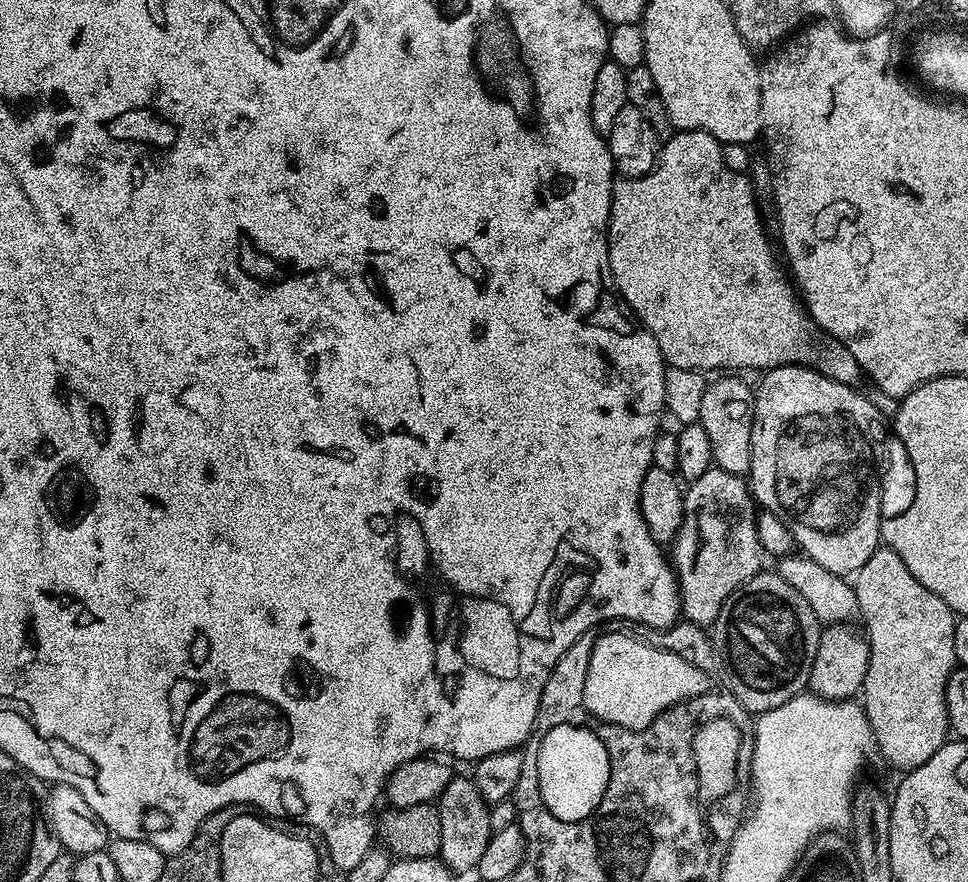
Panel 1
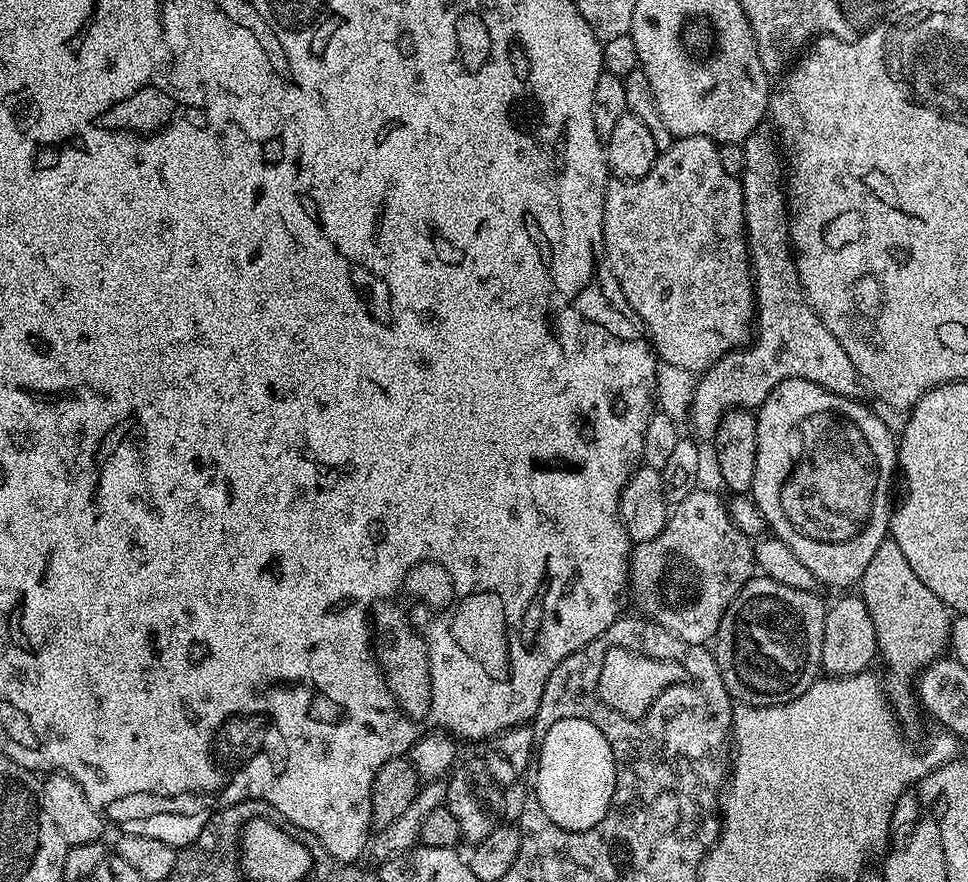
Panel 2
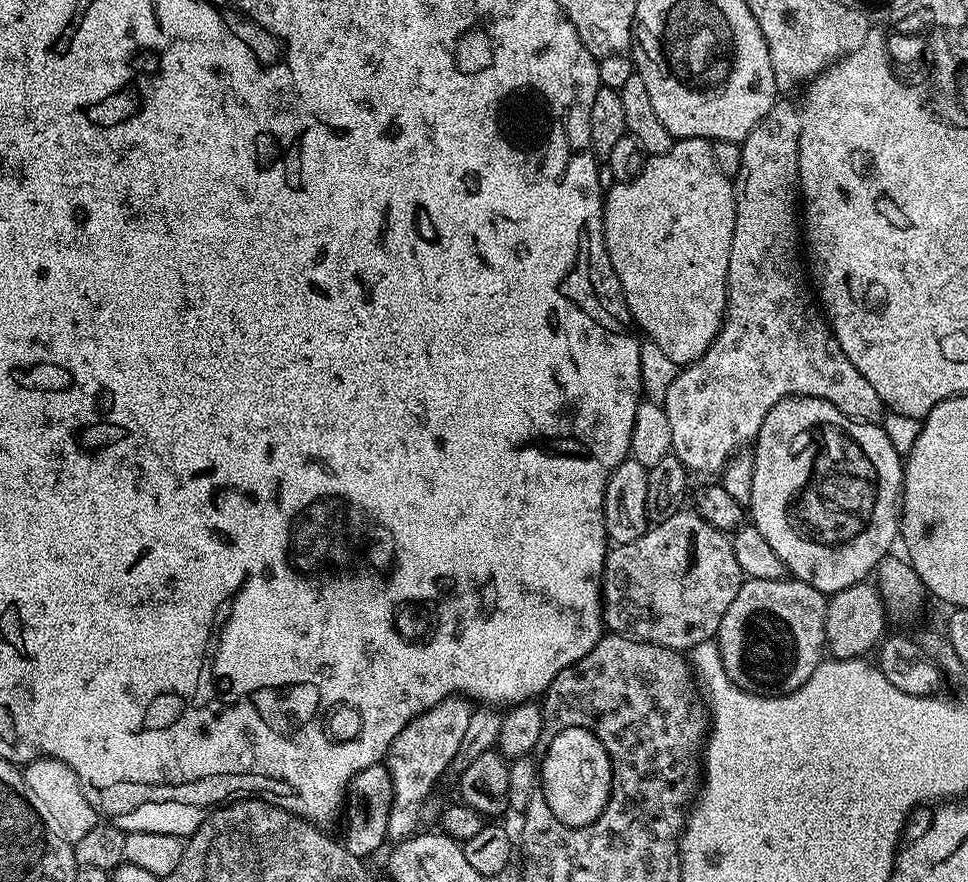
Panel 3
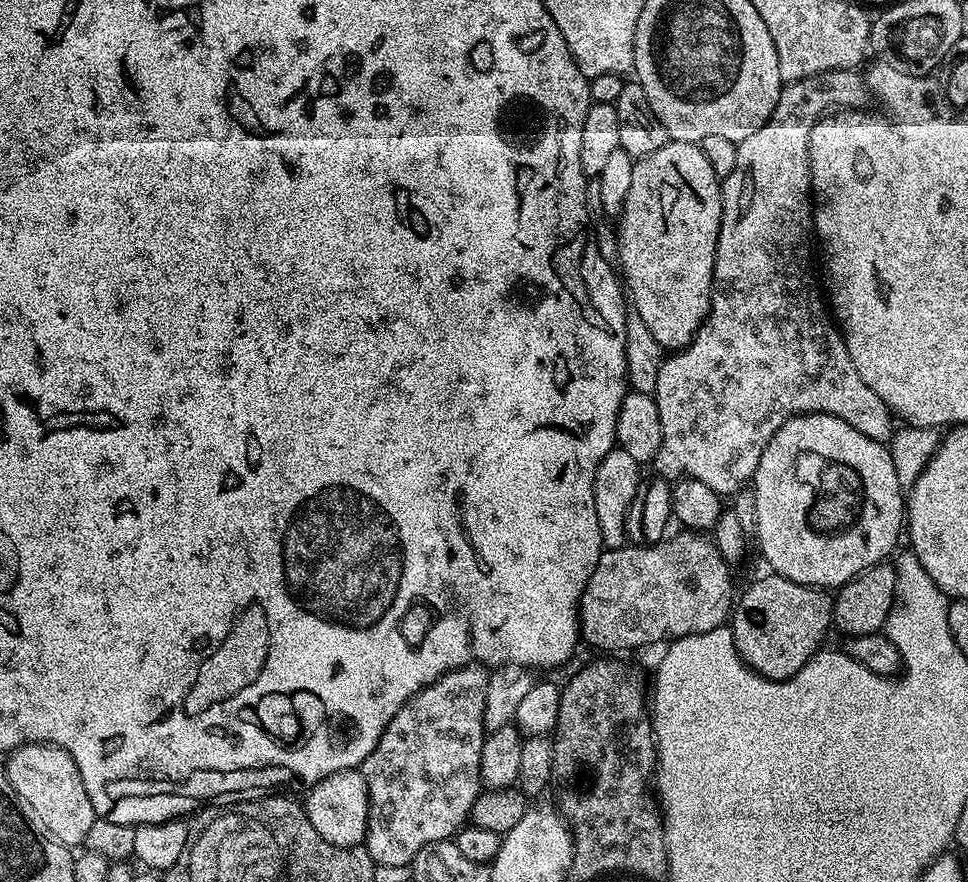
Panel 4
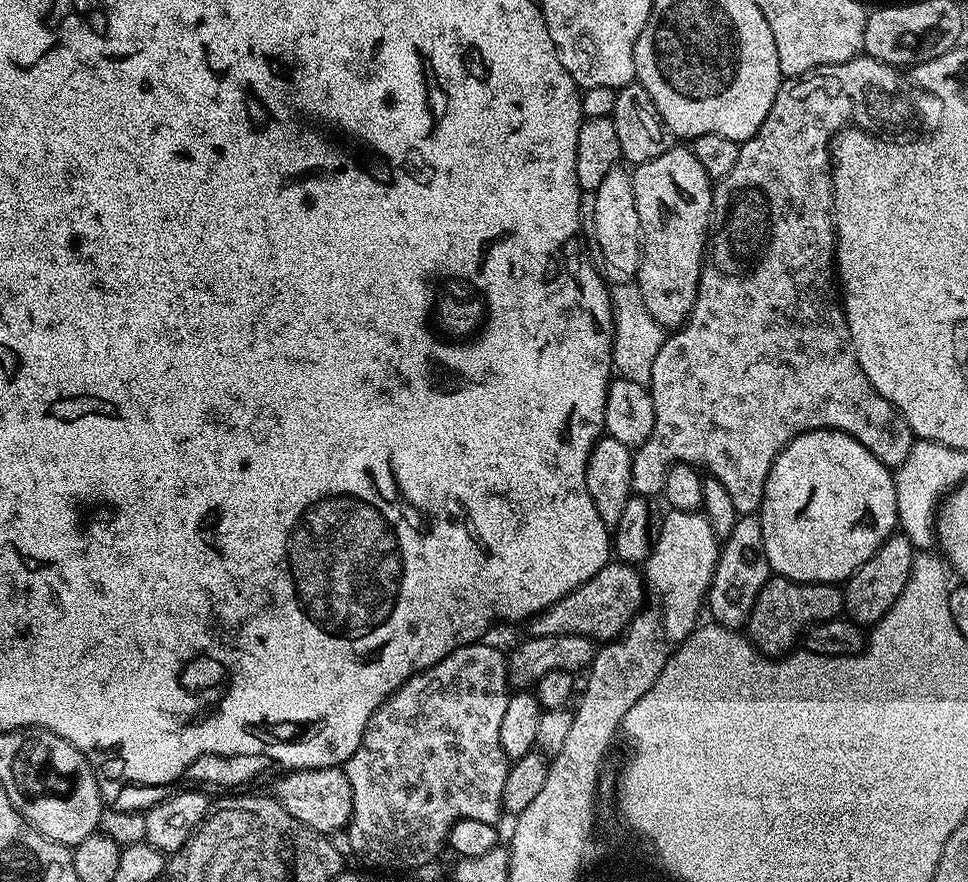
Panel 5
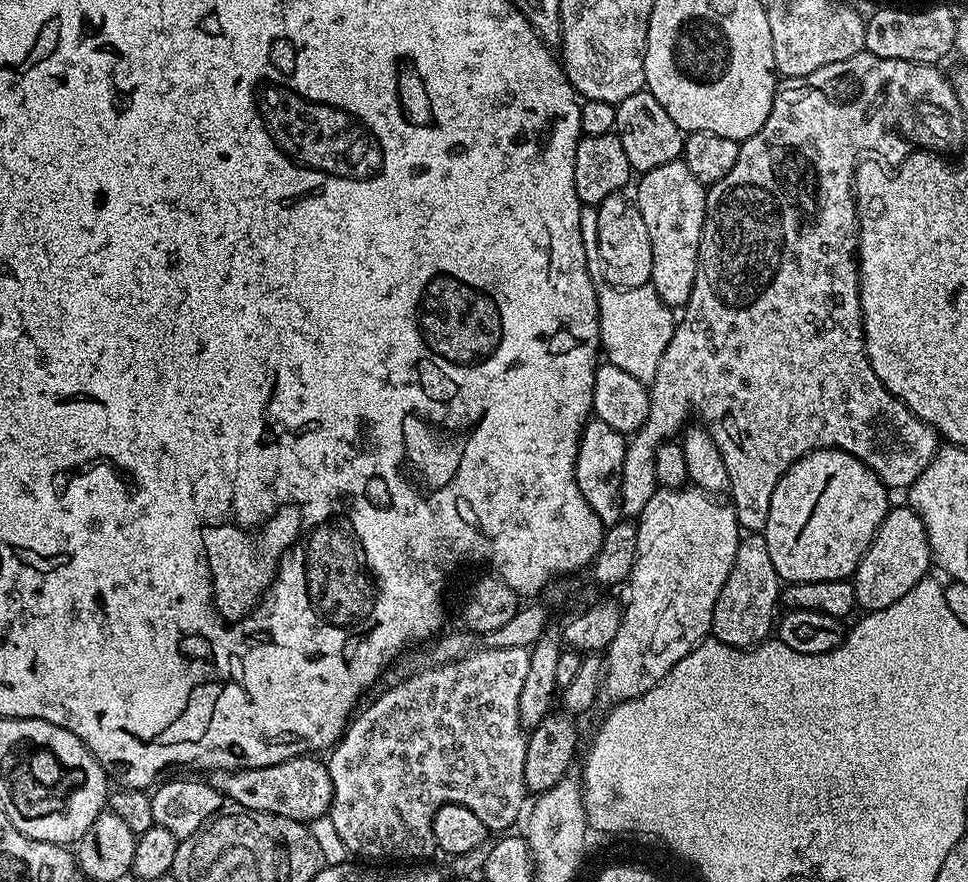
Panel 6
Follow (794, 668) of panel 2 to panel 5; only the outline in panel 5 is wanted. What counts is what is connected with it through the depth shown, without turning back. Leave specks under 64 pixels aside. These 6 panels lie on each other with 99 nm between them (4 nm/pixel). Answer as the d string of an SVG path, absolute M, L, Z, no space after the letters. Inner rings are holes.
M769 578L754 602L754 610L750 610L746 635L764 655L776 658L787 653L795 645L792 643L795 640L797 643L803 637L805 628L809 628L810 625L816 624L819 620L837 619L843 612L844 593L835 584L804 584L800 580Z

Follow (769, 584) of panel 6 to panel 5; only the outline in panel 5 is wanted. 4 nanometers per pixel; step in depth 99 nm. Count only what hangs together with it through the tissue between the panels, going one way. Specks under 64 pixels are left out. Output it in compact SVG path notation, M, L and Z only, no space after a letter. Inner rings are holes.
M740 514L736 516L730 534L723 537L720 545L720 557L716 563L716 573L712 575L712 584L708 587L706 612L715 623L723 628L740 630L750 618L750 610L754 610L754 602L773 575L770 562L766 558L766 546L762 542L762 526L756 514Z

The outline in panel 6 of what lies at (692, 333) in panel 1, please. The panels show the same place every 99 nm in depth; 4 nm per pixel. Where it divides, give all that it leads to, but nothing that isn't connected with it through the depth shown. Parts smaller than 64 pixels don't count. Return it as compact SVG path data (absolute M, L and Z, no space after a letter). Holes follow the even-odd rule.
M683 159L666 162L666 166L658 166L654 170L645 172L639 180L640 185L636 188L634 205L641 212L643 221L646 222L650 246L653 247L653 270L650 283L664 304L673 310L680 310L688 303L690 294L694 290L694 278L698 270L698 246L702 238L708 194L705 185L700 184L698 178L694 178L694 174L690 174Z

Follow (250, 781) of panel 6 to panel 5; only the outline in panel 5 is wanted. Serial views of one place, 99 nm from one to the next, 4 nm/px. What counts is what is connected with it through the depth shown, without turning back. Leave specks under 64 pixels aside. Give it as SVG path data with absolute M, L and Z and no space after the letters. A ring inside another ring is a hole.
M343 767L335 768L297 768L283 773L284 776L276 784L274 798L290 814L290 818L298 818L310 830L331 834L348 827L348 819L352 816L352 795L350 794L350 782L346 778Z

